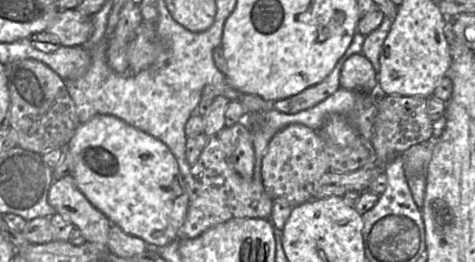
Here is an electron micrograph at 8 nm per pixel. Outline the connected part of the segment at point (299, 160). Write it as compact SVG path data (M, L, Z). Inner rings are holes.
M290 124L270 140L262 160L262 183L273 199L284 199L290 206L299 206L312 199L315 183L330 171L329 157L318 131L302 125Z

